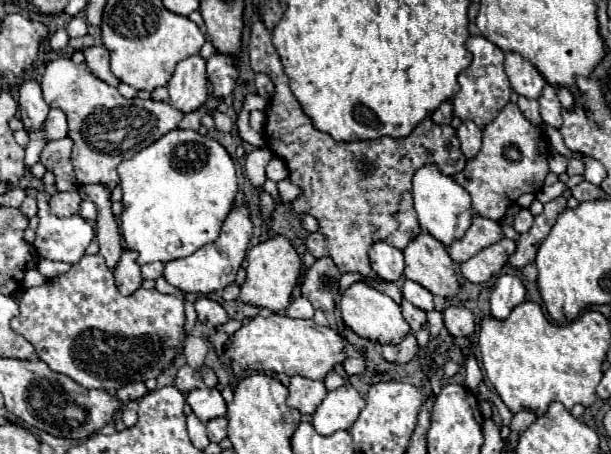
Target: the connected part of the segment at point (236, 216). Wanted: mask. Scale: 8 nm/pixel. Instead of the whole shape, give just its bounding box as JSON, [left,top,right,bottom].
[164,205,254,295]

